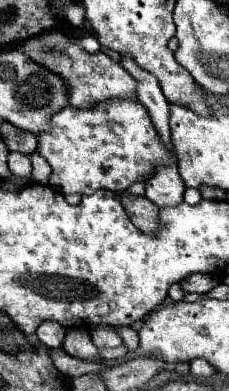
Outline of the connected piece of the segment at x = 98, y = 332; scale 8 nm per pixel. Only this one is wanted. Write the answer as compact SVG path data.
M98 326L90 332L96 348L114 348L120 346L120 336L112 326Z

